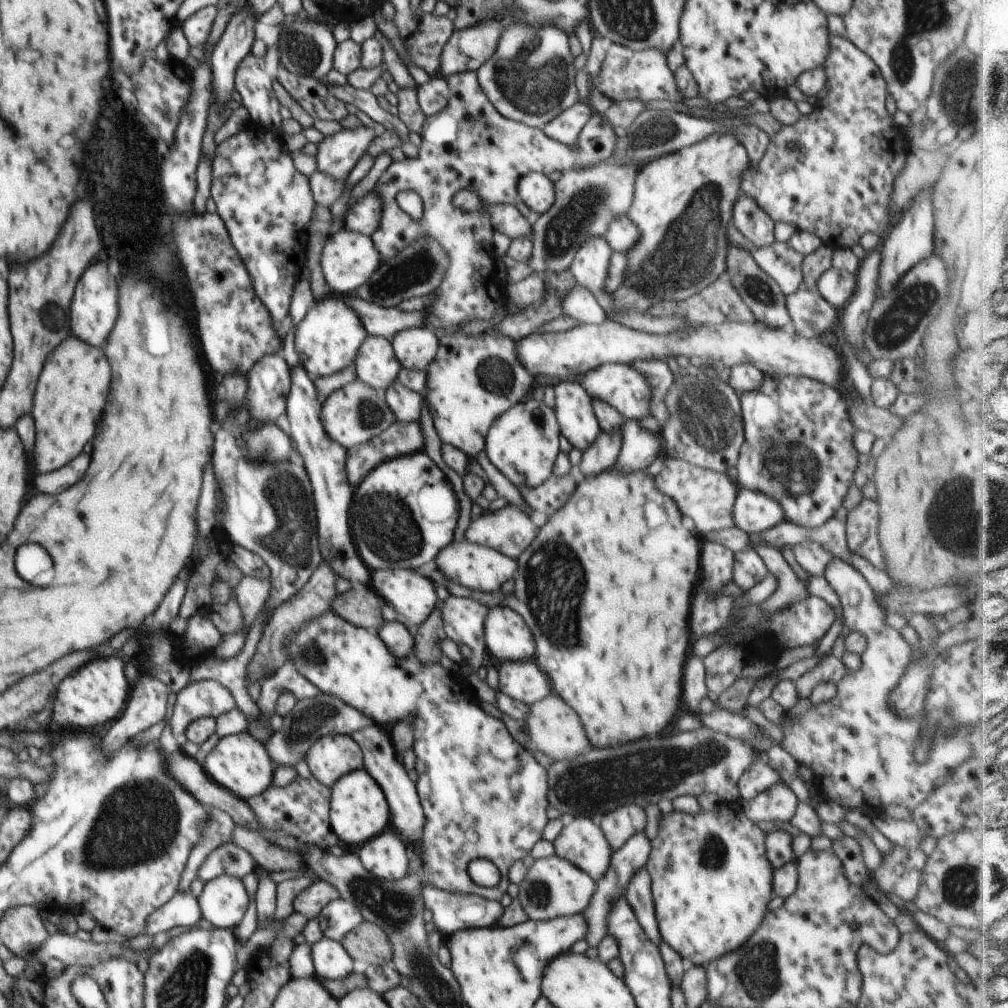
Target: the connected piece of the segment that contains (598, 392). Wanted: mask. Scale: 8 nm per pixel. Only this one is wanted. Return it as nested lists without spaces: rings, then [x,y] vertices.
[[[606,363],[597,366],[581,377],[579,382],[592,399],[607,402],[626,420],[634,419],[636,421],[650,415],[651,390],[648,379],[638,373],[630,364]]]

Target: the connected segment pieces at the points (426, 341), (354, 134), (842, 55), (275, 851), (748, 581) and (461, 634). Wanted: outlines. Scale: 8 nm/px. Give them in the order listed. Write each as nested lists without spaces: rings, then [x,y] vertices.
[[[428,326],[398,331],[390,341],[398,362],[408,370],[426,372],[439,347],[437,334]]]
[[[365,126],[325,136],[324,141],[317,144],[319,151],[315,157],[318,170],[331,179],[346,181],[375,136],[375,130]]]
[[[830,32],[829,37],[831,51],[822,68],[827,74],[827,84],[825,87],[829,88],[830,92],[828,92],[825,98],[814,105],[811,113],[802,115],[793,125],[784,125],[774,136],[769,137],[770,144],[763,158],[760,159],[758,170],[751,170],[750,166],[745,170],[743,181],[741,182],[740,194],[750,195],[750,198],[753,198],[758,203],[758,206],[761,206],[764,212],[769,214],[775,222],[793,224],[797,227],[797,230],[817,234],[826,246],[841,249],[852,248],[858,245],[860,238],[866,232],[873,232],[879,236],[884,236],[888,232],[888,228],[892,226],[892,223],[898,217],[894,216],[894,218],[891,218],[891,212],[888,210],[891,204],[891,195],[894,190],[894,181],[901,170],[903,171],[905,169],[907,163],[907,156],[910,152],[910,140],[906,140],[907,136],[905,132],[903,134],[903,130],[894,123],[893,116],[886,109],[887,84],[876,63],[855,44],[852,44],[852,41],[840,36],[833,36]]]
[[[235,823],[231,842],[247,850],[258,866],[271,872],[305,868],[302,856],[268,842],[258,831]]]
[[[754,548],[735,553],[733,582],[743,591],[756,586],[756,583],[766,578],[768,573],[766,563]]]
[[[453,595],[439,608],[447,637],[459,646],[469,646],[473,652],[466,661],[474,671],[482,666],[486,650],[484,621],[489,610],[490,607],[478,601]]]

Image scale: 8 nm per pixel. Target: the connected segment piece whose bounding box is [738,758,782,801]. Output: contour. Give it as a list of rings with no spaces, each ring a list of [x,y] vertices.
[[[764,758],[754,761],[740,777],[738,783],[740,801],[749,801],[756,798],[758,794],[769,789],[778,781],[782,781],[780,775]]]

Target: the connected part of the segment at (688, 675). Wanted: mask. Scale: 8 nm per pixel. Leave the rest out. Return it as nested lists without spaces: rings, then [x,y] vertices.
[[[690,654],[684,668],[684,702],[690,706],[690,712],[699,716],[699,706],[707,696],[706,673],[703,658]]]

